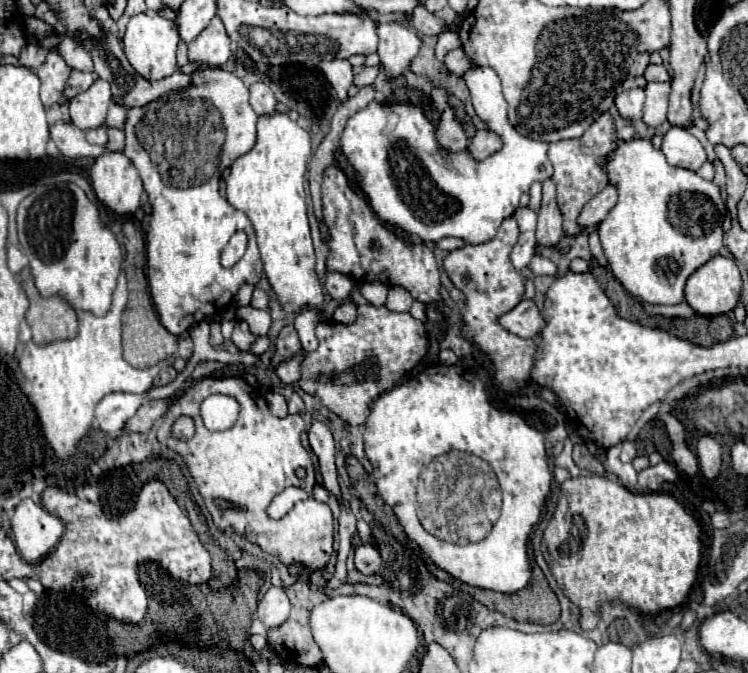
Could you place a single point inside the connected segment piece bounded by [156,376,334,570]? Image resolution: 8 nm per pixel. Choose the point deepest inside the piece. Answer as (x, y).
(238, 471)

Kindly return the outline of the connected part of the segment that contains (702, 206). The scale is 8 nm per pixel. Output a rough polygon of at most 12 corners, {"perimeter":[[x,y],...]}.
{"perimeter":[[650,140],[604,162],[598,228],[640,302],[680,304],[722,248],[720,188]]}

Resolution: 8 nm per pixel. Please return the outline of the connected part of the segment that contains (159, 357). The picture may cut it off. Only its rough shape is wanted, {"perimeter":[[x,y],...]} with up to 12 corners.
{"perimeter":[[124,224],[130,300],[124,360],[150,368],[178,350],[158,320],[144,276],[140,228]]}

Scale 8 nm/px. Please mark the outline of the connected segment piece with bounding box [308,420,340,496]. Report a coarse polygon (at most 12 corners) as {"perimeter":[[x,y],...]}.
{"perimeter":[[318,420],[308,432],[324,488],[340,494],[332,432]]}

